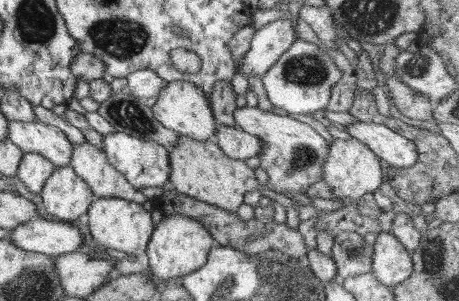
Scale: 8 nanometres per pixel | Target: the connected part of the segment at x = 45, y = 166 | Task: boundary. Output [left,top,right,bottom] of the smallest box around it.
[16,152,55,193]

